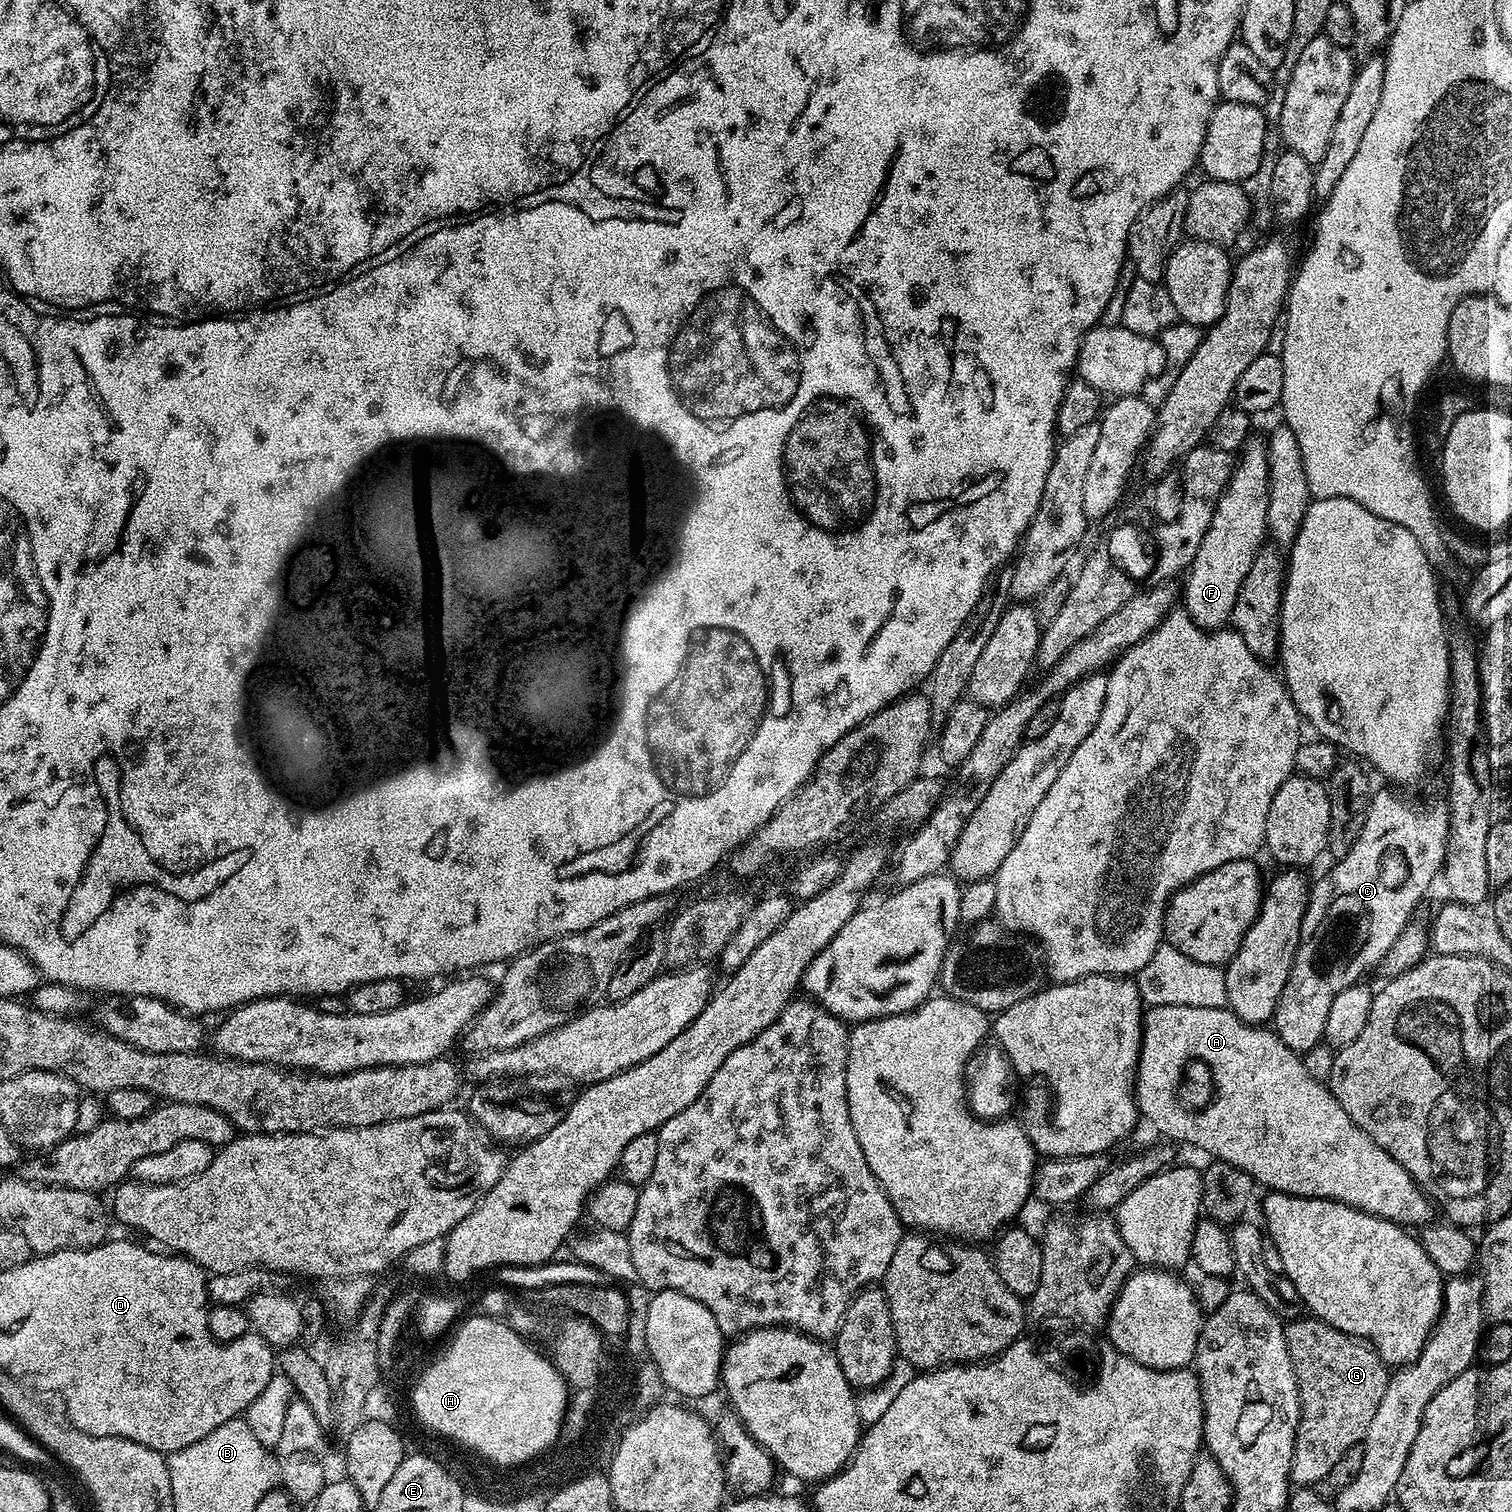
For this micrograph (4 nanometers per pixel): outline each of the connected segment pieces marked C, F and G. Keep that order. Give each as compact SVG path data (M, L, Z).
M1384 786L1384 789L1373 791L1372 801L1366 810L1366 822L1362 822L1362 834L1358 834L1358 842L1354 842L1354 846L1350 846L1350 854L1346 854L1341 860L1335 861L1325 876L1320 876L1311 885L1308 893L1308 907L1311 909L1309 915L1304 918L1304 928L1300 931L1301 942L1296 947L1296 957L1292 963L1290 970L1290 978L1286 978L1286 986L1282 990L1282 998L1276 1007L1276 1015L1274 1017L1274 1031L1276 1035L1282 1038L1282 1042L1286 1046L1290 1046L1290 1050L1294 1050L1298 1054L1303 1054L1311 1050L1316 1044L1321 1043L1324 1039L1324 1030L1326 1028L1326 1017L1329 1015L1330 1006L1333 1005L1334 998L1341 994L1342 990L1355 985L1357 982L1365 979L1364 975L1371 970L1372 967L1379 965L1386 953L1390 950L1390 946L1394 944L1398 938L1398 934L1402 932L1405 925L1410 922L1412 911L1419 904L1420 899L1428 892L1428 887L1432 884L1432 879L1441 875L1444 867L1444 851L1448 845L1448 810L1443 803L1440 804L1424 804L1421 808L1415 808L1408 800L1403 800L1399 796L1399 791L1393 790L1391 787Z
M1249 438L1238 453L1230 482L1216 500L1214 516L1210 518L1210 530L1206 530L1206 538L1202 538L1202 546L1198 546L1198 554L1194 554L1194 562L1182 580L1183 611L1202 629L1220 630L1232 619L1238 586L1242 586L1242 578L1246 578L1254 558L1266 544L1269 486L1267 443L1263 439Z
M1293 1320L1285 1327L1284 1337L1290 1350L1290 1362L1294 1366L1300 1399L1300 1421L1294 1438L1290 1480L1296 1486L1316 1486L1319 1485L1319 1480L1327 1481L1328 1475L1337 1465L1337 1461L1341 1461L1346 1450L1363 1441L1366 1429L1382 1402L1382 1394L1386 1394L1390 1368L1370 1344L1365 1344L1364 1341L1330 1326L1324 1320Z

